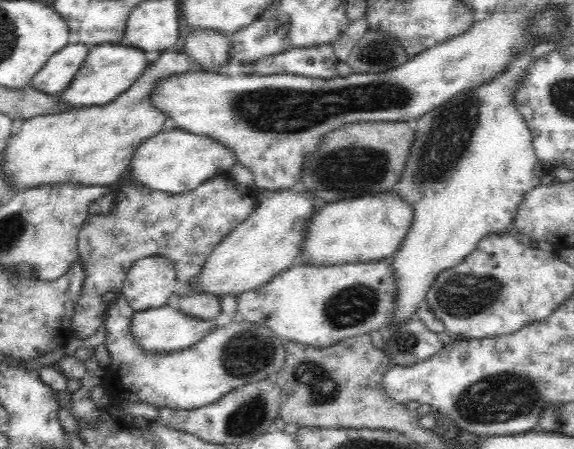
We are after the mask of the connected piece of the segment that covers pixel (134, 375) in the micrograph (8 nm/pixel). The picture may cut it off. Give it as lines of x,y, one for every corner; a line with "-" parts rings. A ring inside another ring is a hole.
122,292
116,293
114,300
108,303
105,313
104,327
107,331
105,344
110,351
112,362
104,370
102,385
105,386
114,404
134,401
154,404
157,408
196,409
222,399
223,395
237,387
273,379
284,367
287,356
285,341
267,327
244,320
221,323
216,329
209,330
198,343
180,351
162,355
144,352
130,334
130,319
134,313

